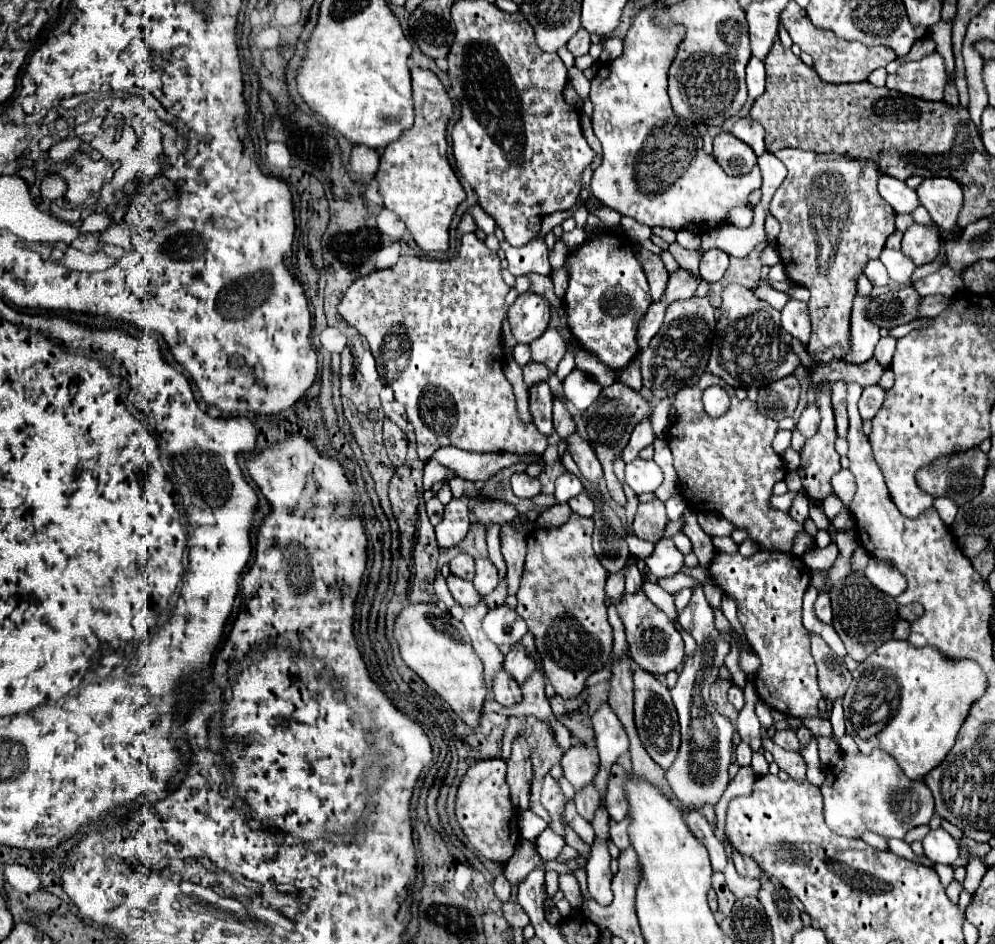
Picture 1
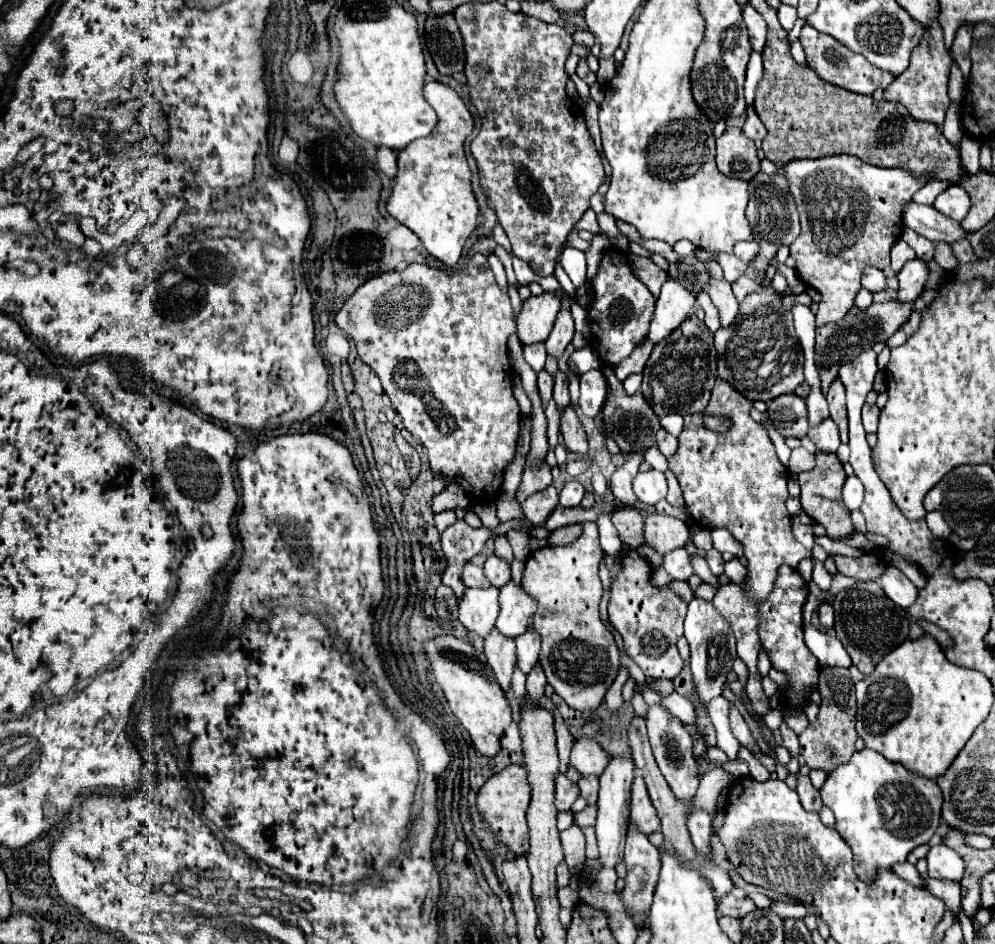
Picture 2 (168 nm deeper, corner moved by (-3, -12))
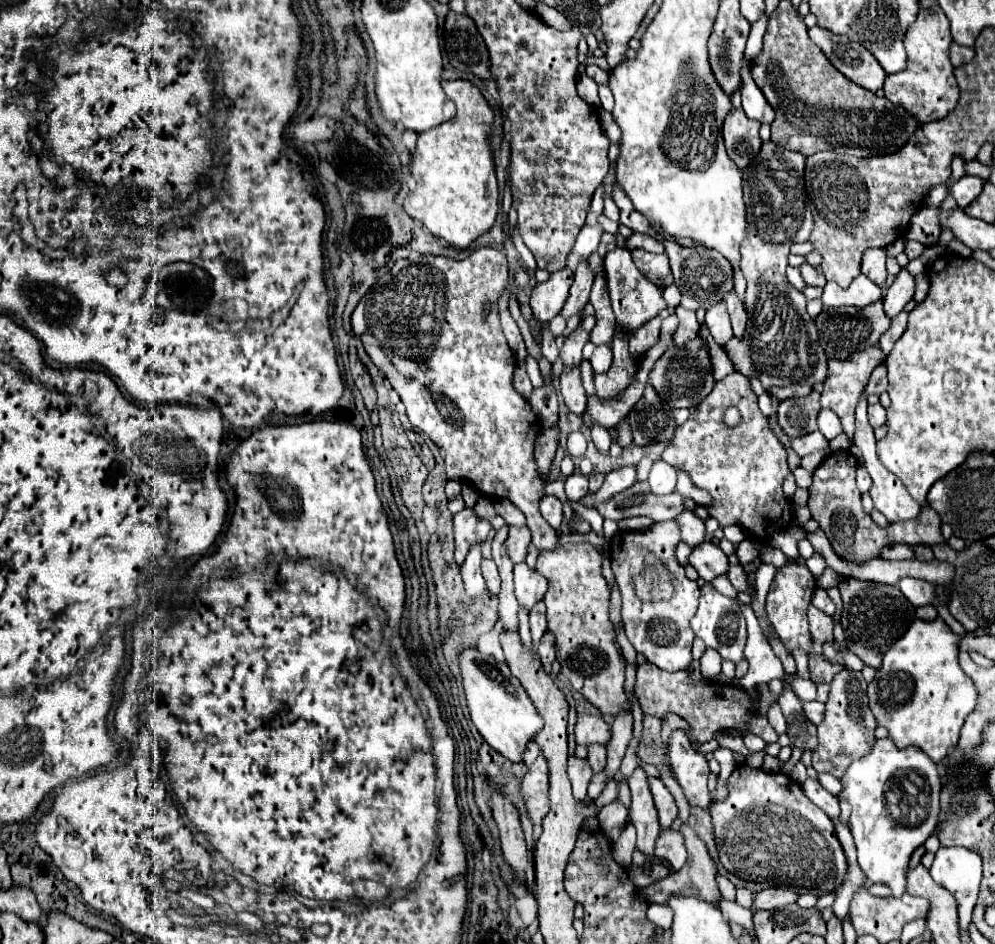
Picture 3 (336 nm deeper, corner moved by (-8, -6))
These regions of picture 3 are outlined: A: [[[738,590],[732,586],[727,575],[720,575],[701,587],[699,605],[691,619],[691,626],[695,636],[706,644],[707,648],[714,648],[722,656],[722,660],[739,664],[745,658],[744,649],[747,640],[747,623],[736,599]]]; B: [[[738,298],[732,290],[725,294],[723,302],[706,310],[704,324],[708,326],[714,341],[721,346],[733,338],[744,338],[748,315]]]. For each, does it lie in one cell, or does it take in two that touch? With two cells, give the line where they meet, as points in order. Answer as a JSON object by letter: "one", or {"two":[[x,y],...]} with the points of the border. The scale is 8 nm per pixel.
{"A":{"two":[[711,582],[718,591],[735,598]]},"B":{"two":[[723,302],[728,312],[734,337]]}}

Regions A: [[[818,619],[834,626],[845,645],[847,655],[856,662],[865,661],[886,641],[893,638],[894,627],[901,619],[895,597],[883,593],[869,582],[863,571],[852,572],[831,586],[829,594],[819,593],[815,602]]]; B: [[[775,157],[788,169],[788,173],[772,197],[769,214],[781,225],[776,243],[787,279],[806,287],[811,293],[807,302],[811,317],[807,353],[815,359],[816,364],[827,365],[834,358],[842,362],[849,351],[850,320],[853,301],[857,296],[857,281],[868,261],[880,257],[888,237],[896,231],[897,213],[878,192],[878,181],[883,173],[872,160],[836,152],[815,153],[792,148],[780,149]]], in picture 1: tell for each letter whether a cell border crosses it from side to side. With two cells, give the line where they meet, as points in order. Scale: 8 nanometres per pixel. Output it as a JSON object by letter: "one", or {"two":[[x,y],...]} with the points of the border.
{"A":{"two":[[829,594],[832,611],[831,623]]},"B":"one"}

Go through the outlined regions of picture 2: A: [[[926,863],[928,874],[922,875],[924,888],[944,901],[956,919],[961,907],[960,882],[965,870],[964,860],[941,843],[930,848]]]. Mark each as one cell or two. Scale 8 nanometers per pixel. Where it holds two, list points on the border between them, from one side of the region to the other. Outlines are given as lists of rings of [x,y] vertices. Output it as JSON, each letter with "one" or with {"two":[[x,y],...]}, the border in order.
{"A":{"two":[[927,874],[932,877],[959,882]]}}

